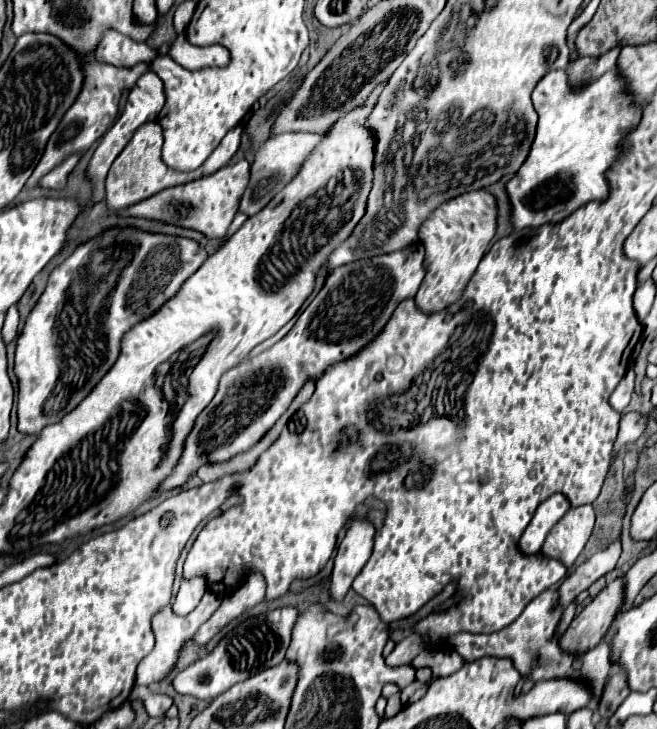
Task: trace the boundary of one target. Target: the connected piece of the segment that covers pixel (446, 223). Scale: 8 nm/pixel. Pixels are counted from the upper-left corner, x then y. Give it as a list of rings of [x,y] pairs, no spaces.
[[[474,190],[466,196],[458,196],[430,214],[418,232],[418,238],[426,248],[426,278],[414,298],[420,310],[438,312],[462,296],[470,276],[474,274],[494,236],[494,228],[496,200],[484,190]]]

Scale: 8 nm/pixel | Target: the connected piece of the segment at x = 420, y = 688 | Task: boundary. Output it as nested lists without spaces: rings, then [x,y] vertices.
[[[414,682],[414,684],[406,686],[402,690],[402,704],[410,704],[414,700],[420,700],[424,696],[426,688],[428,688],[428,684],[420,684],[420,682]]]

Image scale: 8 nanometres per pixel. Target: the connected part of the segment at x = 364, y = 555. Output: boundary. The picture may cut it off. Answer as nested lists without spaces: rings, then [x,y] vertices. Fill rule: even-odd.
[[[354,520],[350,530],[346,532],[342,544],[338,546],[338,554],[334,560],[334,570],[330,576],[330,596],[332,600],[344,600],[350,590],[354,578],[364,568],[366,560],[372,552],[374,526],[366,520]]]

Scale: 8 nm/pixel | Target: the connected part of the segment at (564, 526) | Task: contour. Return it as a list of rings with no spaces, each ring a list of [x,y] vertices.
[[[590,504],[572,508],[566,516],[550,530],[542,554],[562,560],[566,566],[572,566],[582,552],[584,544],[590,538],[594,526],[594,510]]]

